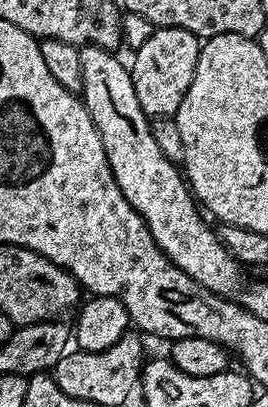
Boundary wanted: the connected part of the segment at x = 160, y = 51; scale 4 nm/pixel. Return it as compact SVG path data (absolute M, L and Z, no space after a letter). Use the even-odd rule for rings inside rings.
M157 28L150 37L144 37L135 49L136 57L130 60L130 71L134 82L134 94L138 94L138 106L149 118L175 117L190 82L194 82L194 70L202 47L201 37L181 28Z

